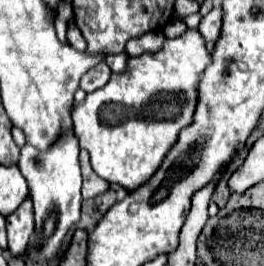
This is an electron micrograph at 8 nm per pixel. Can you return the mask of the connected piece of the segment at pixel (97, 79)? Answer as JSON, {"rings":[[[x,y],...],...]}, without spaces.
{"rings":[[[105,61],[97,63],[97,67],[91,67],[83,77],[81,77],[81,89],[85,93],[91,93],[91,91],[97,91],[101,89],[111,77],[111,69],[107,67]]]}

